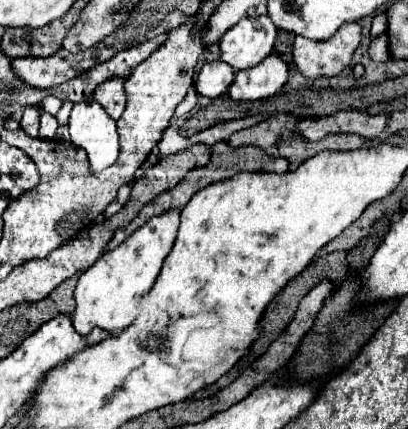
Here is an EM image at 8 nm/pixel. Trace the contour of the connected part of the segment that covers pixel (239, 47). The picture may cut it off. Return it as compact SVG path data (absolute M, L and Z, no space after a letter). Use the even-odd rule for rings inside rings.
M247 17L233 25L219 41L221 61L235 71L251 69L259 65L271 51L277 37L277 29L269 17Z

